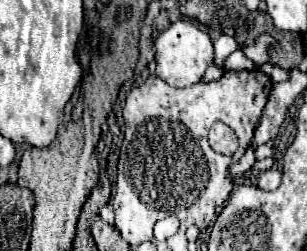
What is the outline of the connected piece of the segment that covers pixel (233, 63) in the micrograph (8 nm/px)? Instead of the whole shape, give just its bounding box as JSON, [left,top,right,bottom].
[224,49,256,71]

